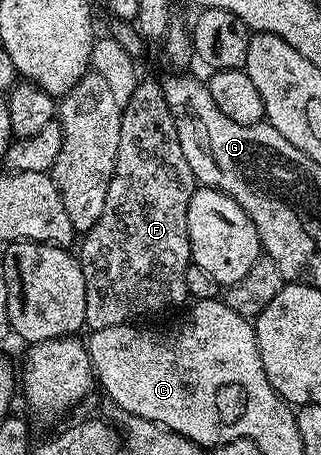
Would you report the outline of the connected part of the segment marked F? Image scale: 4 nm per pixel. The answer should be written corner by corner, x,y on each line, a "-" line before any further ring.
145,78
139,81
132,96
126,101
122,108
121,117
121,142
117,145
117,157
113,165
113,177
109,181
109,193
105,197
105,209
101,209
101,217
92,225
91,230
82,236
83,248
77,251
78,266
83,268
82,289
85,293
85,317
86,326
91,331
105,329
109,325
121,325
132,321
147,321
150,315
167,315
170,311
175,311
183,302
189,299
186,283
186,273
192,266
191,262
191,242
187,236
187,214
189,213
189,201
197,189
197,180
191,168
188,148
181,138
181,131
175,128
176,112
172,111
163,96
162,86
158,82

